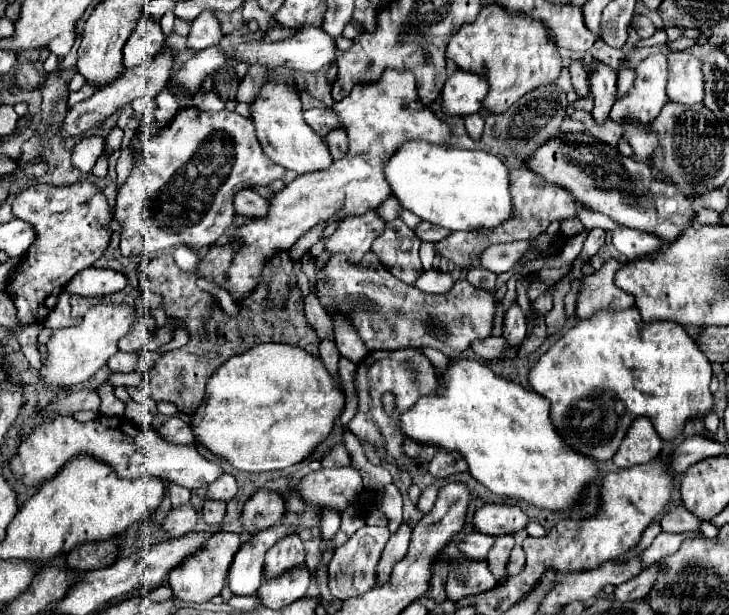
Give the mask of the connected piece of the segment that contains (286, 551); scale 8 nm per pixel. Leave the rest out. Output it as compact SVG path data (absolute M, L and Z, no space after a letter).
M290 535L286 539L280 539L272 549L266 553L264 563L264 575L278 577L290 569L302 567L306 561L306 549L302 545L302 539L298 535Z

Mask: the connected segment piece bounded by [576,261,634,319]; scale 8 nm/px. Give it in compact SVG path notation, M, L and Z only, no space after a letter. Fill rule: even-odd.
M606 261L592 275L580 277L582 289L576 299L578 319L586 319L596 311L622 311L634 305L634 297L624 293L614 285L614 273L618 271L618 261Z

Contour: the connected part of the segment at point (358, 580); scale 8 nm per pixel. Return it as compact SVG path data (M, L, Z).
M364 525L362 529L358 529L350 539L348 543L344 543L342 547L334 549L334 555L332 555L332 561L328 565L328 587L330 587L330 593L336 597L336 599L350 599L350 597L356 597L356 595L362 595L366 591L370 591L376 583L376 563L380 559L380 553L384 549L384 545L388 543L390 539L390 533L388 533L388 527L372 527L372 525Z

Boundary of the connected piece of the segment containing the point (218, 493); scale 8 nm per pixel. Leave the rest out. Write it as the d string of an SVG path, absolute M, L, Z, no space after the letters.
M222 473L216 481L212 481L212 483L208 485L206 497L208 497L208 499L216 499L216 501L226 501L226 503L228 503L230 499L236 497L236 491L238 491L236 479L234 479L232 475L228 475L228 473Z

